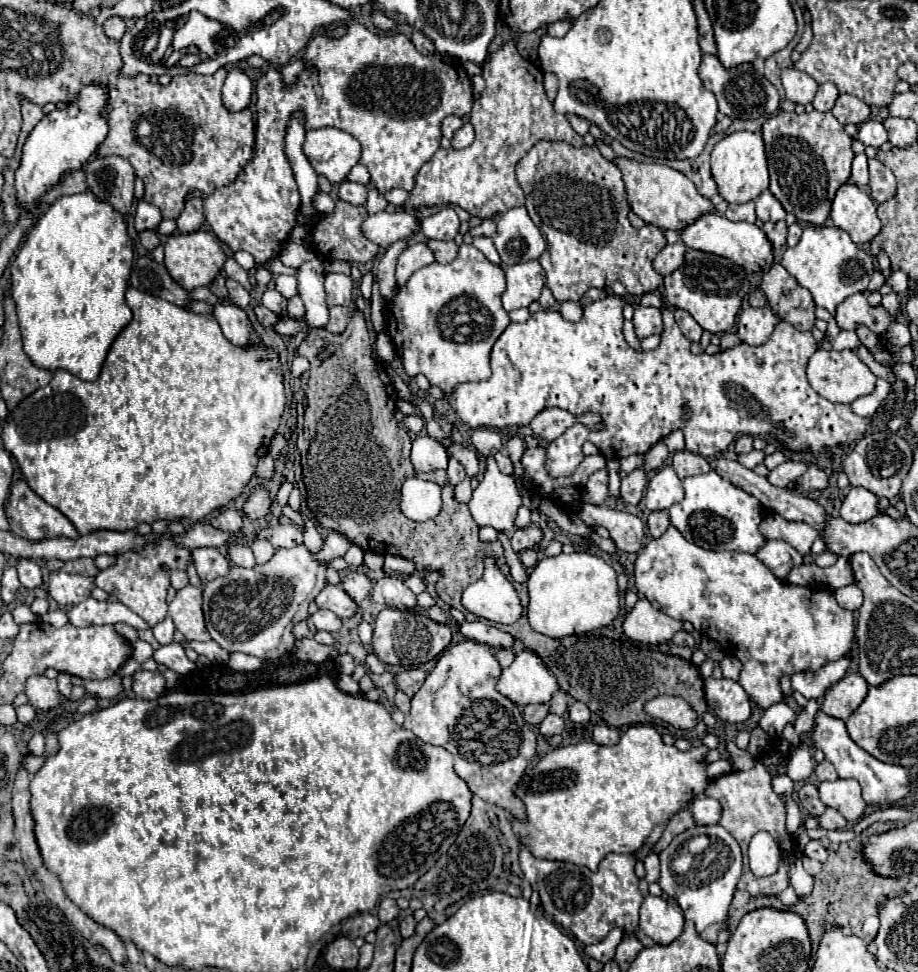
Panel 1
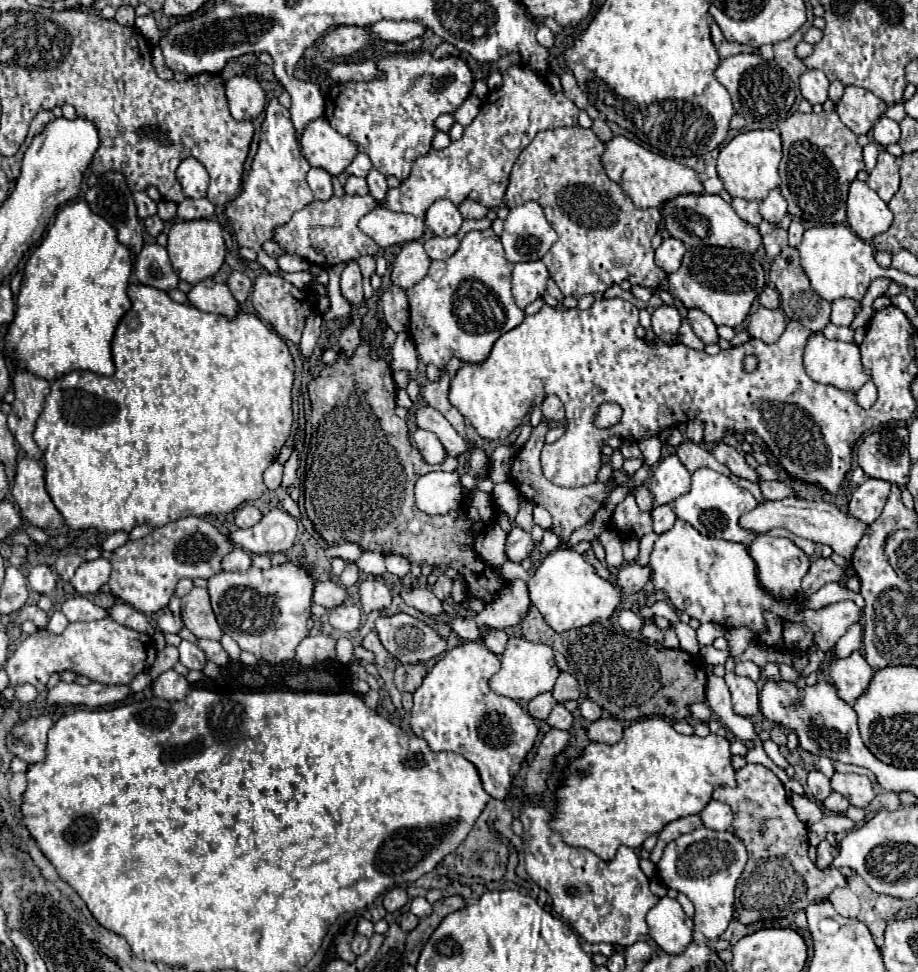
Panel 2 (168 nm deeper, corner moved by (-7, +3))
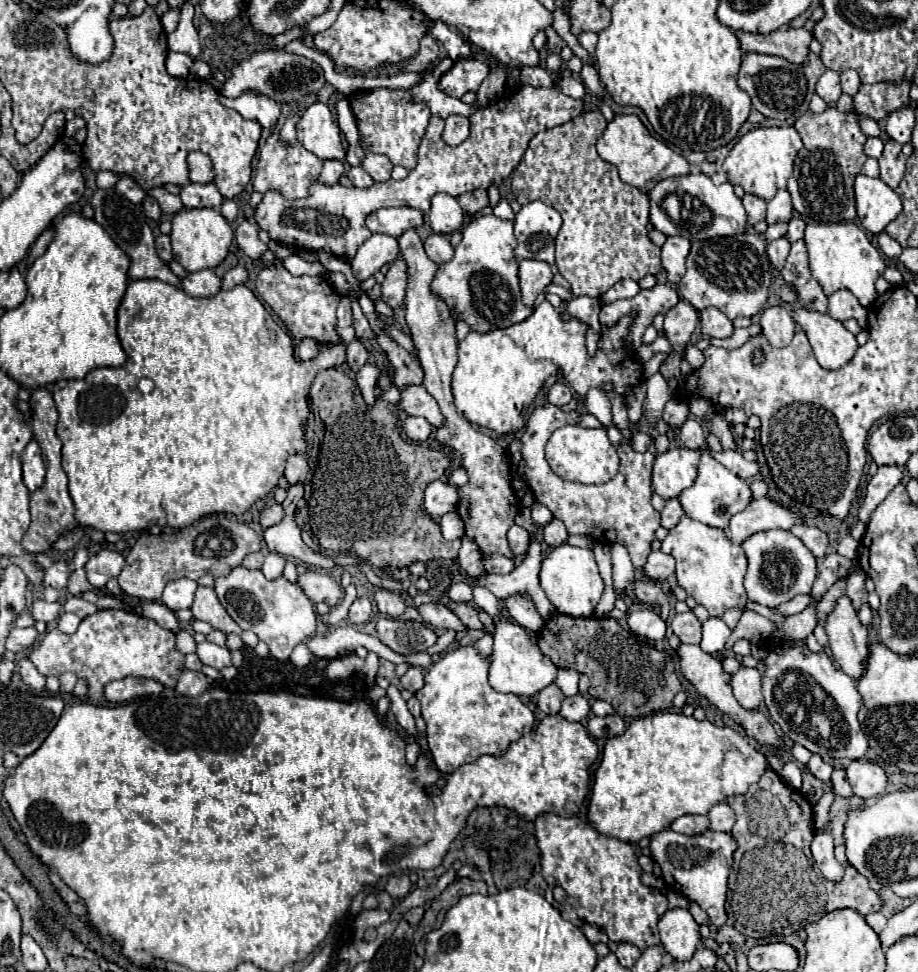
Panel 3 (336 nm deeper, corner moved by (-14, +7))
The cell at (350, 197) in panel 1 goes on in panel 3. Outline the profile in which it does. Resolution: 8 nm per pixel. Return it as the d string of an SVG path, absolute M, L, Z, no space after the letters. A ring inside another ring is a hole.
M351 166L351 170L347 172L347 178L359 188L367 188L373 184L373 178L361 166Z

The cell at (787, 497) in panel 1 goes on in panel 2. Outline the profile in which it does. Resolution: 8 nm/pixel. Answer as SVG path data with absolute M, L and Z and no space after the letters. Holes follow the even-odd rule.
M720 442L720 444L716 444L716 446L712 448L712 454L714 454L714 458L716 458L720 464L728 466L734 476L746 478L746 480L756 482L756 484L762 482L760 476L758 476L758 472L748 466L748 462L744 460L744 454L740 454L736 448L732 448L732 446Z

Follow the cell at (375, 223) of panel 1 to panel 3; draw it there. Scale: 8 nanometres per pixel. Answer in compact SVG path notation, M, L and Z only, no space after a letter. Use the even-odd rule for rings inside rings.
M401 206L401 208L381 208L367 216L367 228L377 234L401 236L407 228L419 228L423 224L423 212Z

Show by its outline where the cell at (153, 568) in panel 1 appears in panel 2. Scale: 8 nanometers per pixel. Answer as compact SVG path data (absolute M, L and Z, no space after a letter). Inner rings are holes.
M186 516L176 522L170 522L162 528L156 528L150 536L142 540L130 540L124 546L116 548L110 554L112 574L110 574L110 588L112 592L124 600L126 604L134 606L144 614L154 614L168 606L170 596L180 578L210 578L220 572L220 556L234 548L230 540L220 534L212 524L204 518Z

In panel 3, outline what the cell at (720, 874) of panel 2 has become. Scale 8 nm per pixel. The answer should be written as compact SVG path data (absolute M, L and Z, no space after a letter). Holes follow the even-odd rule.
M661 830L651 836L651 858L661 866L661 876L665 886L673 892L681 892L689 900L697 902L711 918L711 922L721 928L727 920L725 914L725 894L727 894L727 876L731 868L731 856L737 848L737 842L731 834L705 830L695 836L679 834L673 830Z

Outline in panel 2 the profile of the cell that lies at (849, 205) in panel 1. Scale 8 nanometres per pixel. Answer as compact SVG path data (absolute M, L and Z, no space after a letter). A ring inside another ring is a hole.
M856 178L846 200L846 220L864 242L872 242L874 236L890 228L892 212L866 182Z

